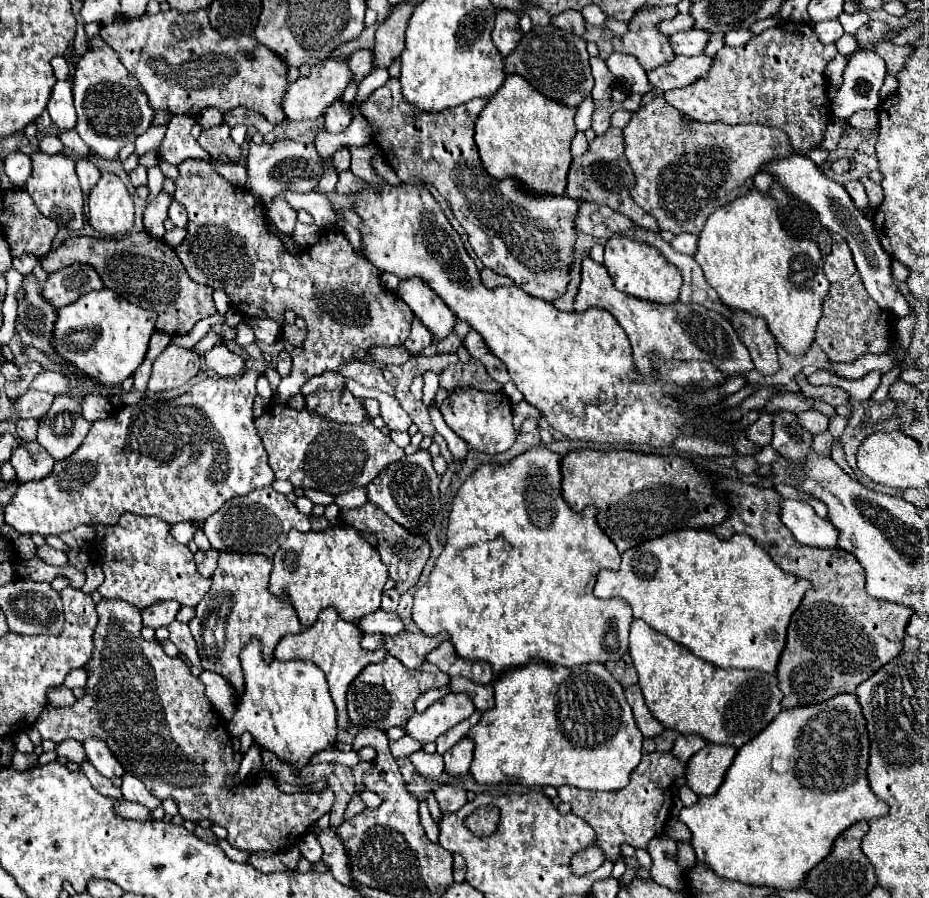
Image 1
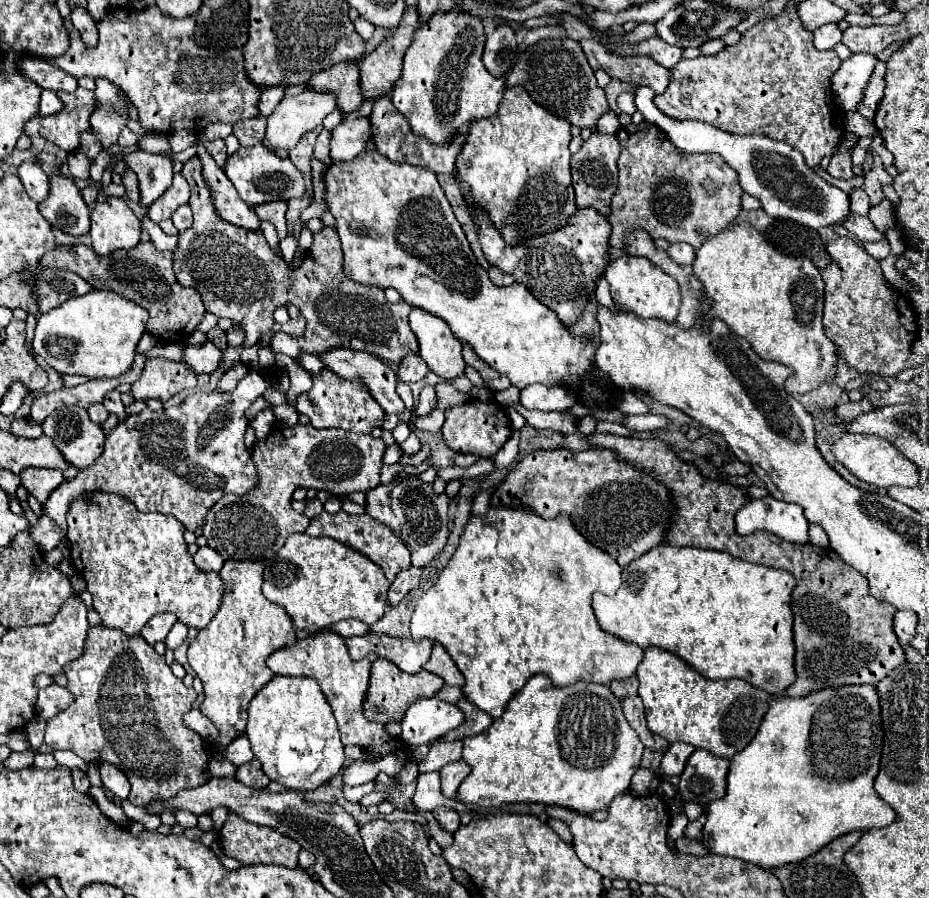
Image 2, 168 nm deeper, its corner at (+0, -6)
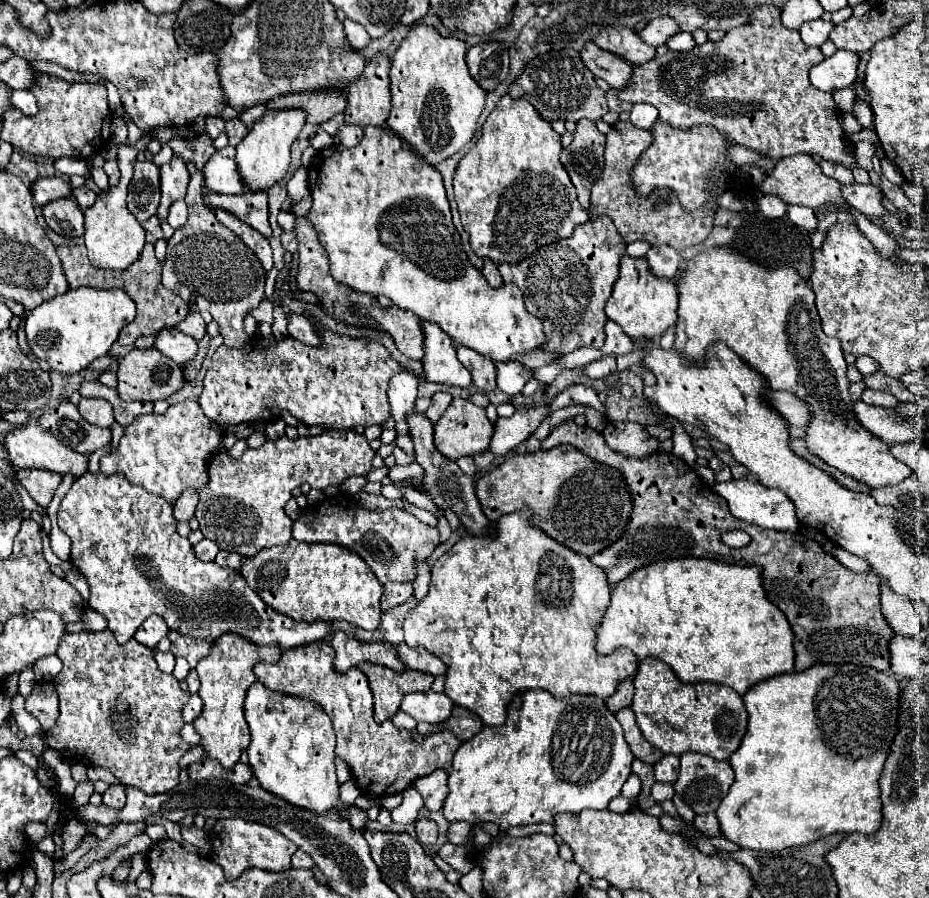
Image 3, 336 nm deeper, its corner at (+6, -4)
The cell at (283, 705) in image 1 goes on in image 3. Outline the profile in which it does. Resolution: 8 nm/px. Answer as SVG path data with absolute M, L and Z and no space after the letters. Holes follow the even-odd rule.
M254 682L246 692L244 714L252 736L248 746L250 766L264 790L318 814L338 808L354 828L364 828L368 820L366 812L344 806L338 800L340 784L334 770L334 730L330 716L326 716L322 706L308 698L278 694L276 690L262 686L262 682Z

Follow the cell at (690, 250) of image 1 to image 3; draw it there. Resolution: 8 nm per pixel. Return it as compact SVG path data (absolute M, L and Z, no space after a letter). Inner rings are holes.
M672 246L650 248L646 258L648 258L648 264L650 264L652 272L656 276L662 276L662 278L674 278L674 274L678 272L678 266L682 262L680 252L676 252Z

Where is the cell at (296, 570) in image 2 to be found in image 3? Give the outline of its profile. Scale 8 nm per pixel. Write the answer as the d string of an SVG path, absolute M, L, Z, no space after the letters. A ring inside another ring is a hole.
M294 538L286 544L278 544L266 550L260 550L256 556L246 558L242 566L242 576L248 586L274 610L298 620L346 620L364 630L376 630L380 624L380 594L382 584L370 570L370 566L352 550L338 544L318 544L318 542L296 542Z

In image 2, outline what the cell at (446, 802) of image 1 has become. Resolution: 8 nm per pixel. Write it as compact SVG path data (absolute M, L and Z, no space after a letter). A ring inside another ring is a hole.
M434 808L432 814L434 814L436 822L440 824L440 828L444 828L446 832L454 834L454 832L458 830L458 826L460 826L460 816L458 816L454 810L450 810L450 808Z

